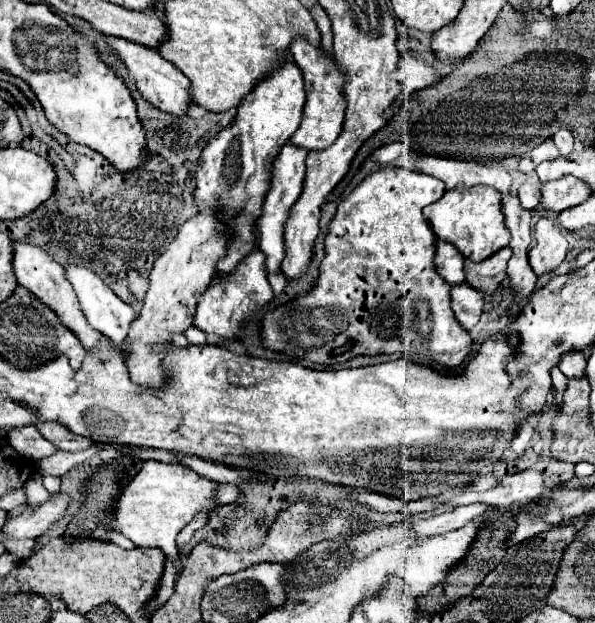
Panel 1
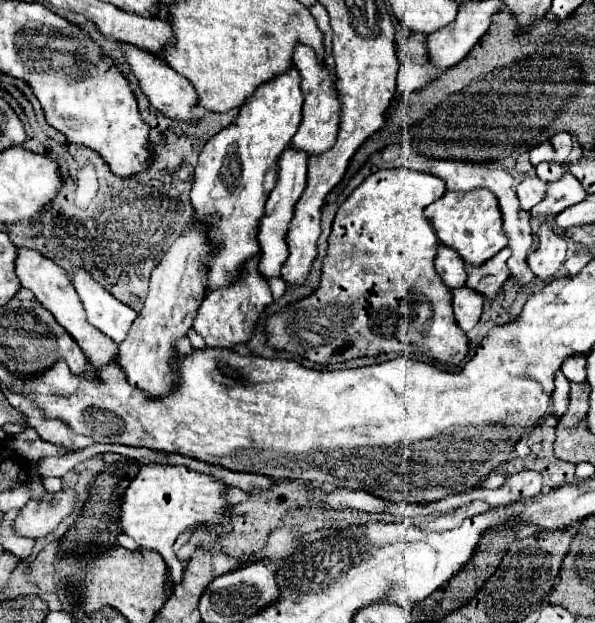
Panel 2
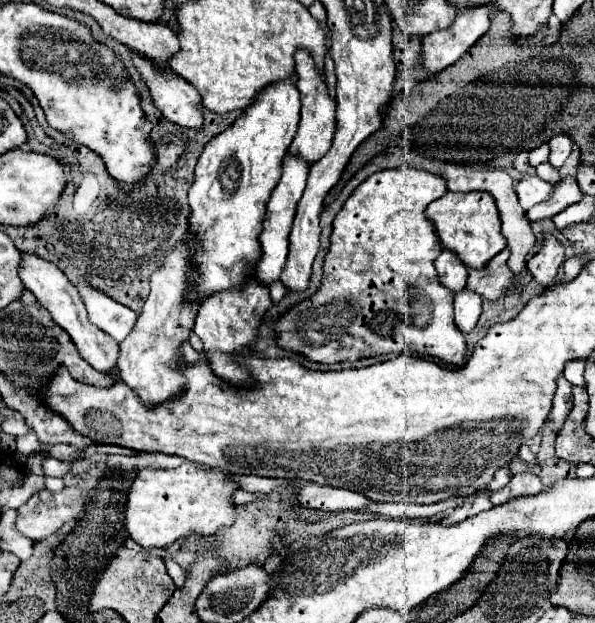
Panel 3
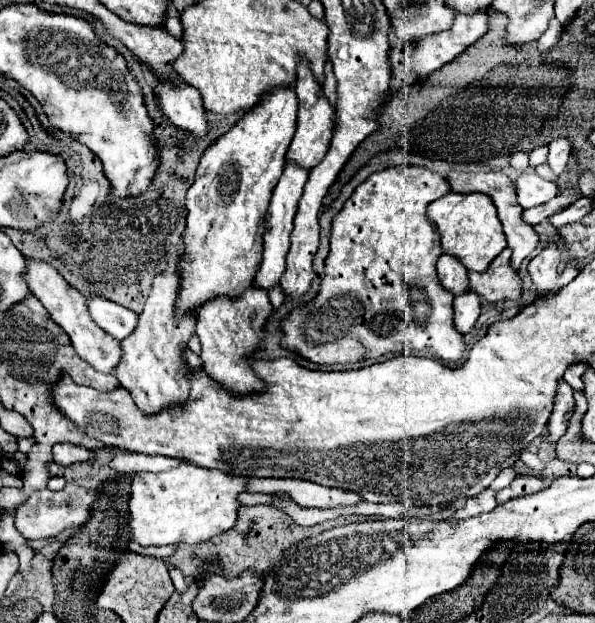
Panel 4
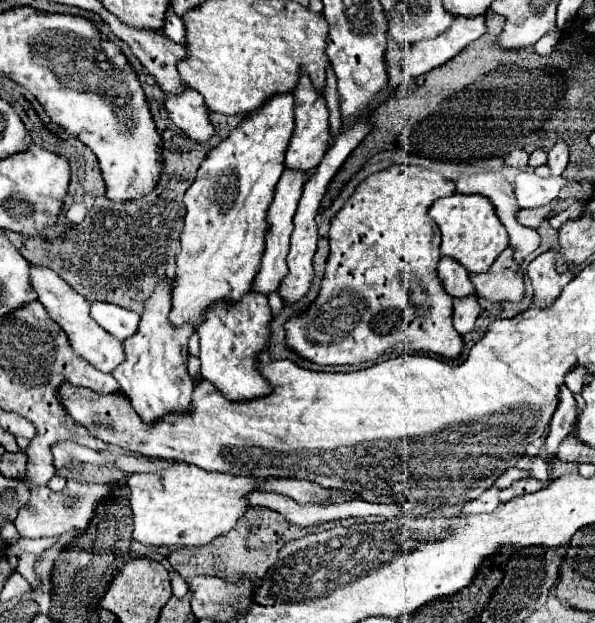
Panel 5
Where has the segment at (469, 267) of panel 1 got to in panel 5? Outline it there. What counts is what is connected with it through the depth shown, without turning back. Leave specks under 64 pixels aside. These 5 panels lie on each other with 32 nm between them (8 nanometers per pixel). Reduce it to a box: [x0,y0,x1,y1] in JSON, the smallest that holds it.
[470,246,525,302]

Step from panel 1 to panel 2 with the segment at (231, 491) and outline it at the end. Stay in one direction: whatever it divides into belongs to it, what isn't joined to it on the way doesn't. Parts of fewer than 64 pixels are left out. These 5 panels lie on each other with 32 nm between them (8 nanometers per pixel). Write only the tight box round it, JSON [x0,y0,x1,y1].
[222,486,248,506]

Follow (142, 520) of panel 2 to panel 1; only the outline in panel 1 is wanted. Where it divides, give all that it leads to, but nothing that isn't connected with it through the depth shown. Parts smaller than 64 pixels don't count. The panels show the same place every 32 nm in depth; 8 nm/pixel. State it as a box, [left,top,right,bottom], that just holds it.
[98,460,214,580]

